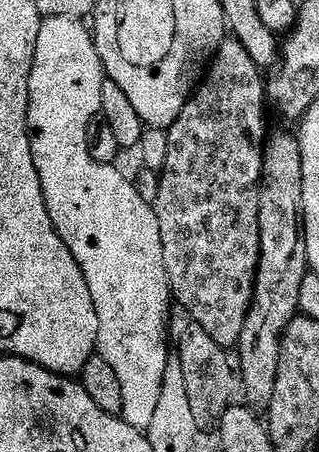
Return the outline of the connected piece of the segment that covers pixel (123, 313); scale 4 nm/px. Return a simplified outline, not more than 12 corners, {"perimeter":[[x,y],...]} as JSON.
{"perimeter":[[45,17],[28,128],[46,211],[98,311],[97,354],[147,431],[170,286],[155,208],[90,159],[106,74]]}

